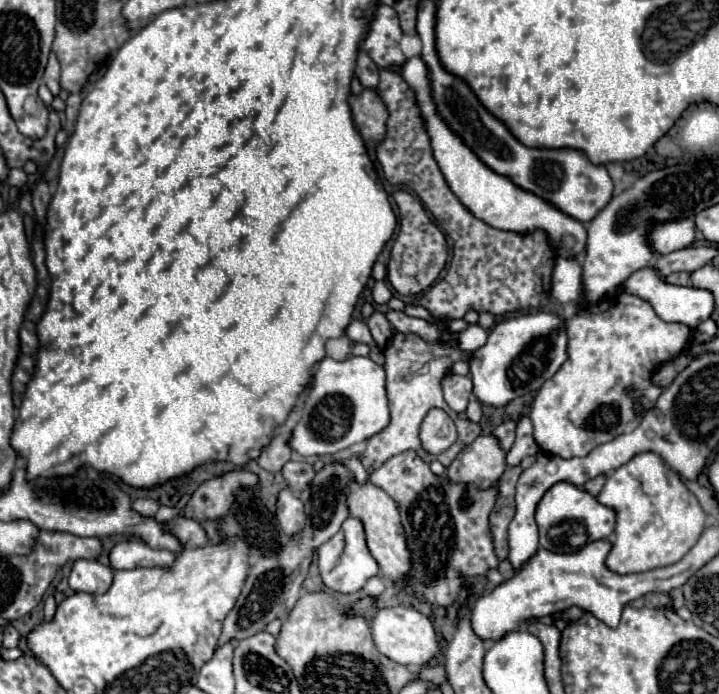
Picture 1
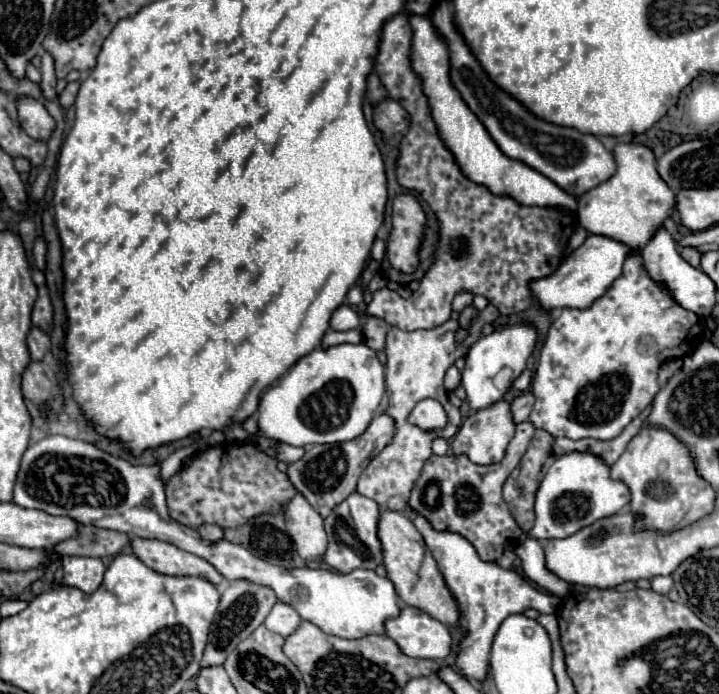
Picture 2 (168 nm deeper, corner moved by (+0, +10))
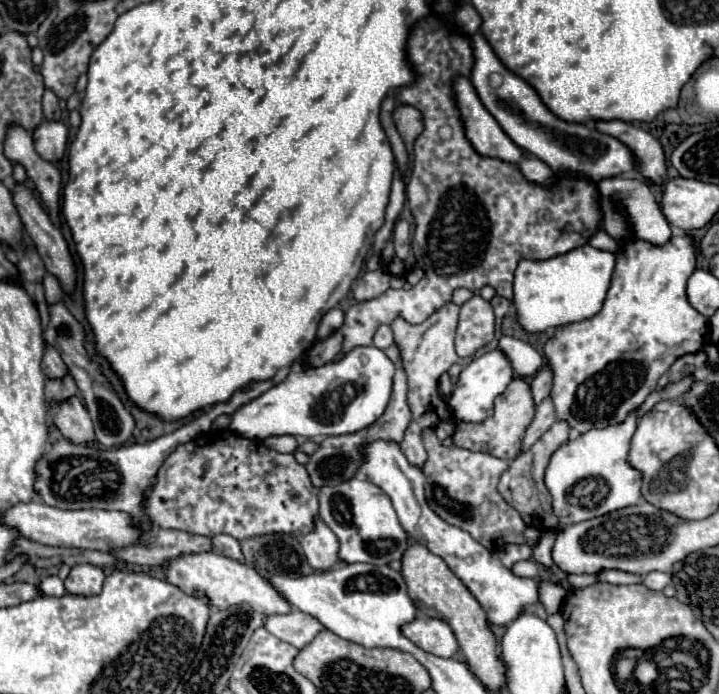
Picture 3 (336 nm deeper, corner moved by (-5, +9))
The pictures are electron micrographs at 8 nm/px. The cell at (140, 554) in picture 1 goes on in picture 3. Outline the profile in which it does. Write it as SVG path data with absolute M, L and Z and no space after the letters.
M217 552L185 554L181 558L167 562L165 568L167 568L167 580L173 586L177 586L179 590L183 590L187 594L207 598L209 608L225 610L229 606L249 604L249 606L253 606L253 610L257 610L259 614L265 614L265 616L289 614L289 610L291 610L291 604L285 602L285 598L281 598L281 594L277 594L275 586L265 576L257 574L257 570L253 566L239 564Z

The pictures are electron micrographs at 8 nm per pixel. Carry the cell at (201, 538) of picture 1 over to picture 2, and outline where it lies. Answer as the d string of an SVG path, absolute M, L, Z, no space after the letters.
M204 523L204 525L200 525L196 531L200 533L200 537L204 537L204 539L208 539L208 541L220 541L220 539L224 537L224 535L222 535L222 529L220 529L218 525L208 525L208 523Z

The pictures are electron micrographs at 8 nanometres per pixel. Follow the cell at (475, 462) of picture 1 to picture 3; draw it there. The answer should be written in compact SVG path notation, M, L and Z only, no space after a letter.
M513 378L513 382L507 386L507 390L495 398L495 412L483 422L471 424L471 422L457 422L453 432L453 442L459 448L471 450L471 452L487 452L501 460L513 460L521 452L521 438L533 420L535 414L535 402L529 390L527 378Z

